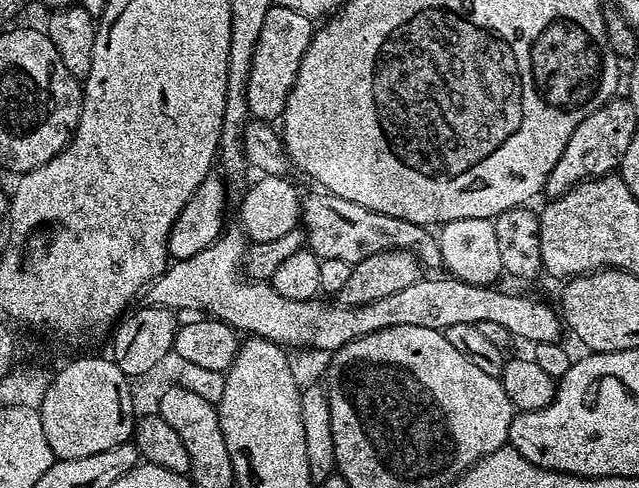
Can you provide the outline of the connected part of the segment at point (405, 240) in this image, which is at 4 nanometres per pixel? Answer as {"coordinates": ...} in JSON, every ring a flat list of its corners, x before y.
{"coordinates":[[324,190,313,191,317,192,304,197,301,220,308,251,314,252,318,260,339,258,355,265,363,262,363,258,371,258,371,254,399,250,416,256,426,269,442,267,440,246,428,227,367,210,367,206,359,206,359,202,347,202,347,198,330,196]]}

